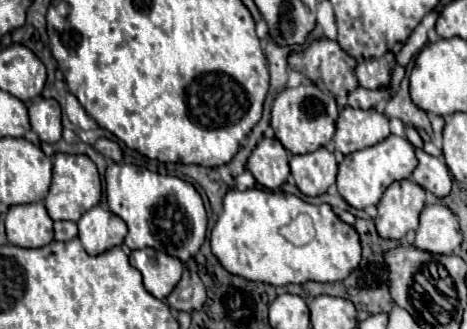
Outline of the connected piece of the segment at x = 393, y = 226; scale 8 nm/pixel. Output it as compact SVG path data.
M409 178L391 184L377 204L379 216L375 218L375 226L377 226L379 236L391 238L391 240L401 240L409 230L417 230L419 214L421 214L423 206L425 206L425 190L419 184L415 184Z

